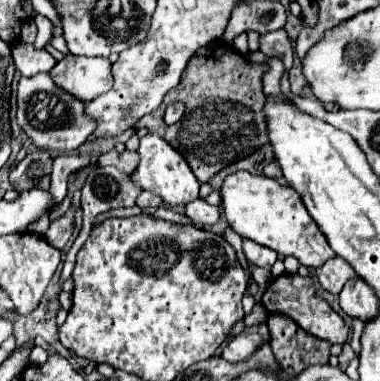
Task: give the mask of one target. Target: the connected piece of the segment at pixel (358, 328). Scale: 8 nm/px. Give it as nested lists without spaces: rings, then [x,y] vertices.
[[[352,319],[352,327],[354,327],[354,333],[352,333],[352,349],[354,353],[358,355],[360,353],[360,337],[362,337],[362,331],[364,331],[364,323],[358,321],[358,319]]]

